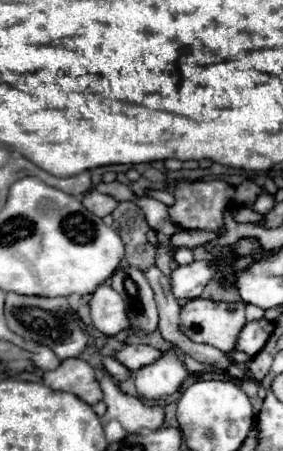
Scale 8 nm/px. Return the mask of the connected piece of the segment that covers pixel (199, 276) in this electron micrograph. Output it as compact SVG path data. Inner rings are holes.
M194 261L186 267L178 267L170 275L170 287L174 299L196 299L212 279L212 267L208 261Z

